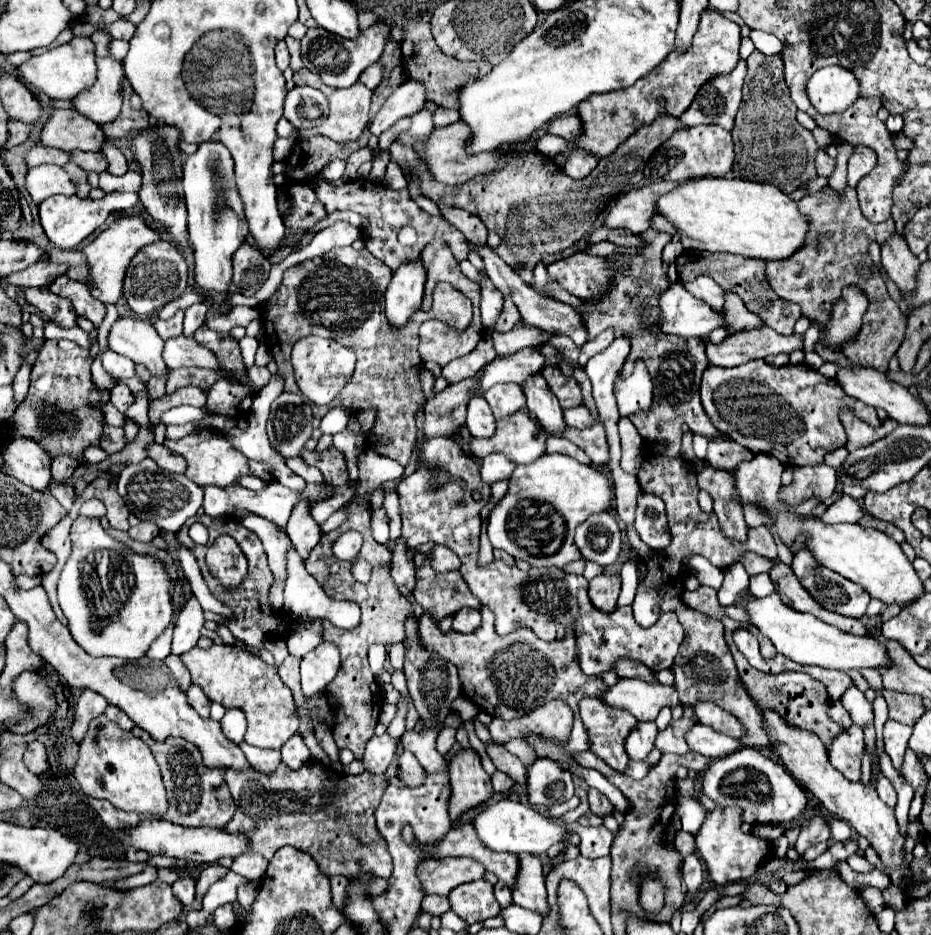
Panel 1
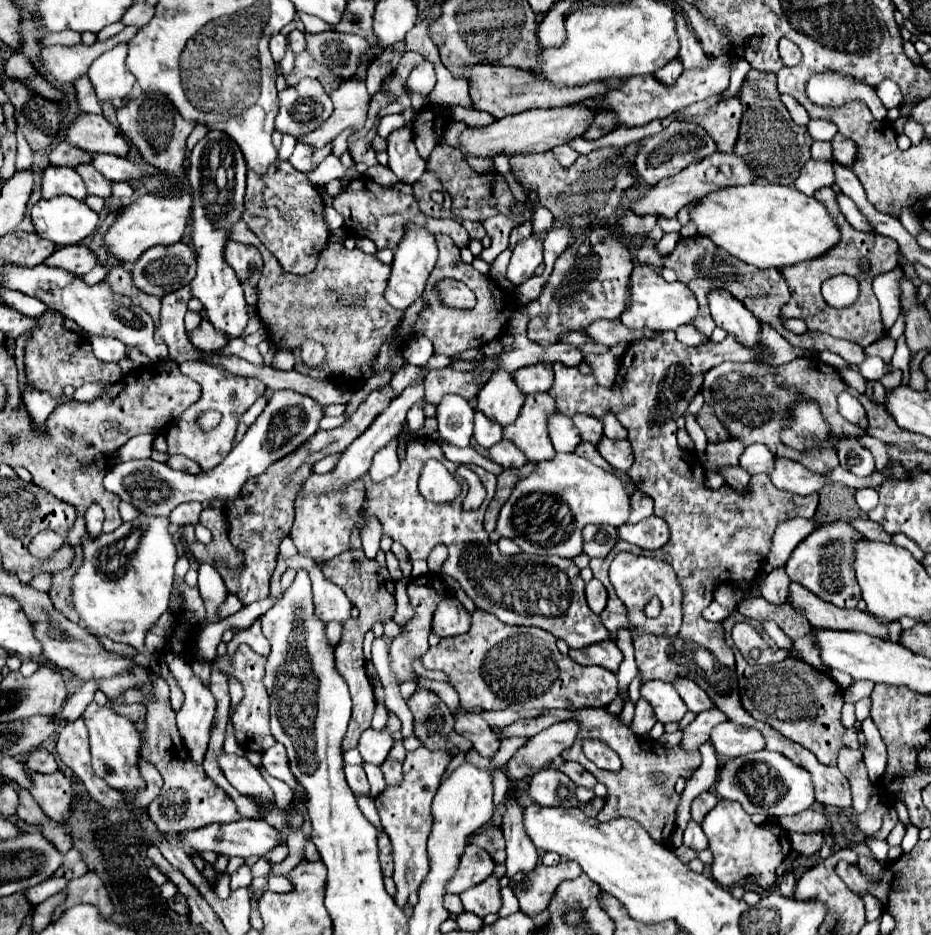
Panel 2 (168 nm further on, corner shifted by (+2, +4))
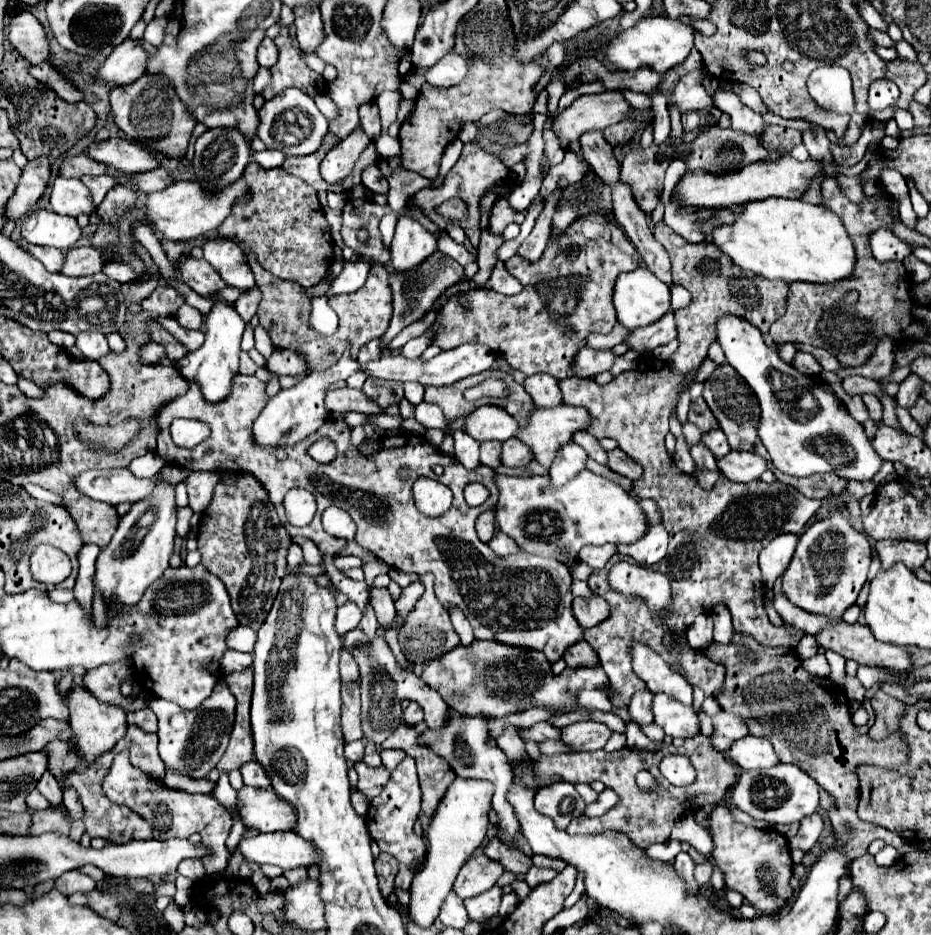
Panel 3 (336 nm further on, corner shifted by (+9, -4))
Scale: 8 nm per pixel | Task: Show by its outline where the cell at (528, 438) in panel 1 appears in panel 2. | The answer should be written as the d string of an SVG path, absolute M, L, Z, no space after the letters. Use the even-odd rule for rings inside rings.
M528 394L520 416L512 424L504 426L502 438L516 444L530 462L550 460L556 452L546 430L546 416L554 410L556 404L548 394Z

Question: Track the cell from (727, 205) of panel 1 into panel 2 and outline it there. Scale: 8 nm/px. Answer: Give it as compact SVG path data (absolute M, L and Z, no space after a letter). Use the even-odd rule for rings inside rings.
M752 182L744 186L720 188L720 192L710 192L710 196L704 196L704 200L696 202L696 206L690 210L690 220L696 224L700 236L708 236L718 248L724 248L728 254L756 268L784 268L788 264L818 258L840 238L834 220L818 200L804 196L796 188L780 184Z

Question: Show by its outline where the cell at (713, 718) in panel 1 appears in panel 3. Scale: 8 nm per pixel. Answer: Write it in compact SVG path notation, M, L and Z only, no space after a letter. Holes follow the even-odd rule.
M633 642L629 648L633 652L633 672L651 692L665 692L683 704L693 702L693 688L681 674L669 668L661 654L653 652L647 644L641 642Z

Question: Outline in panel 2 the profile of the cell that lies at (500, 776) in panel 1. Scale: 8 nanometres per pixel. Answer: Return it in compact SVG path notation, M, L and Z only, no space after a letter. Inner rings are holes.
M568 720L568 722L558 722L548 730L540 732L538 736L530 738L524 746L518 748L518 752L504 766L508 780L520 782L524 776L544 768L544 764L552 762L566 748L572 746L576 732L578 732L578 724Z

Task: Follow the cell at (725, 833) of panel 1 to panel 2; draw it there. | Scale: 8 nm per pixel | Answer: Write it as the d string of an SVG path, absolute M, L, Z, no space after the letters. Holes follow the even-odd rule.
M720 800L716 808L712 808L702 820L702 830L708 838L708 850L714 856L714 862L710 866L712 878L720 886L730 888L746 876L754 876L760 888L770 888L772 884L776 884L776 868L790 852L790 840L784 828L780 828L778 824L758 826L750 820L750 814L746 814L740 804Z

